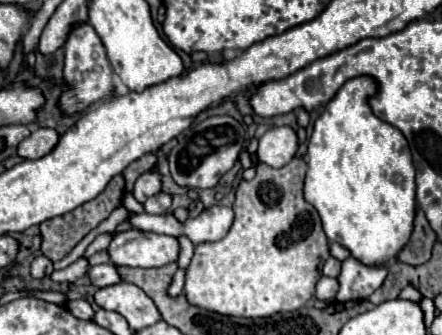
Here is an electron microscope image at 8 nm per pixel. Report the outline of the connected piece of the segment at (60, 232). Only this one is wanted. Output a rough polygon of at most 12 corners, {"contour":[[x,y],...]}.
{"contour":[[122,175],[74,211],[40,223],[42,253],[58,261],[122,201]]}

